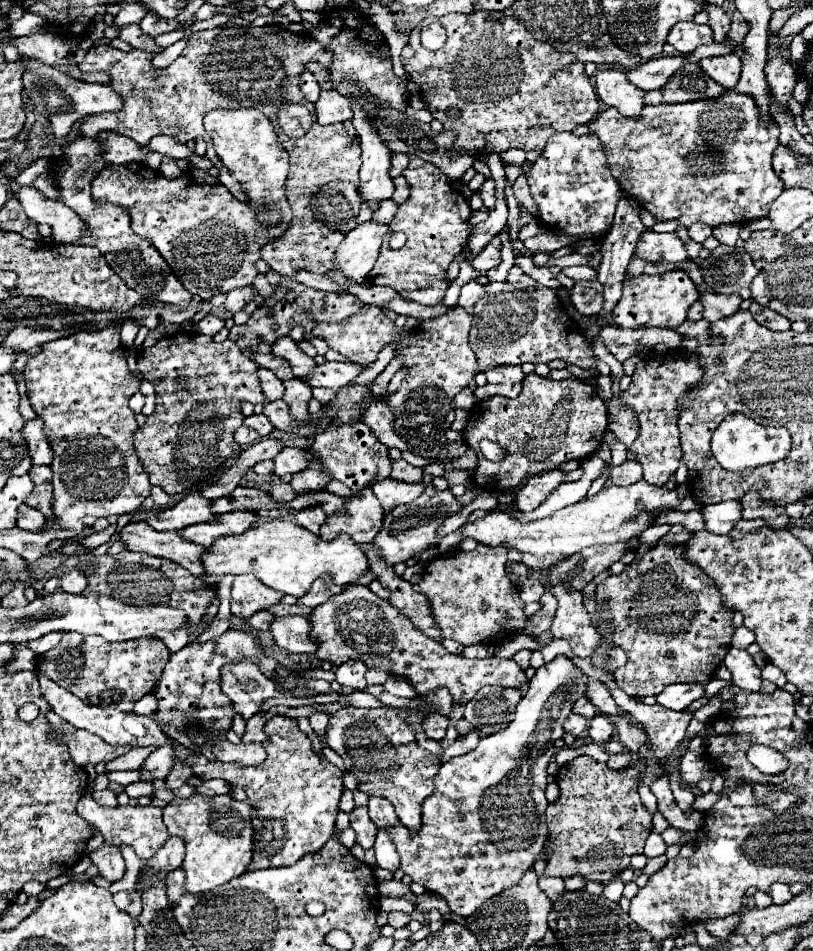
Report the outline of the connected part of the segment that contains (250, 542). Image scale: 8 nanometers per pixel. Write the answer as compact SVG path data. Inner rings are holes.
M271 519L265 523L257 523L239 537L235 535L217 537L215 543L201 553L201 563L203 563L203 585L207 589L213 589L223 575L237 577L251 573L263 585L295 597L303 597L309 591L311 583L327 573L333 577L335 583L345 585L349 581L355 581L367 571L365 553L359 549L359 545L353 543L351 537L341 533L337 539L327 543L315 533L287 519Z

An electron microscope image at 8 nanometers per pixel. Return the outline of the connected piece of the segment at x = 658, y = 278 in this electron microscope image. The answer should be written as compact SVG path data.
M669 271L663 275L639 275L639 277L627 277L623 281L623 297L619 299L615 311L613 311L613 323L617 327L679 327L685 317L687 309L699 299L697 287L689 279L685 271Z

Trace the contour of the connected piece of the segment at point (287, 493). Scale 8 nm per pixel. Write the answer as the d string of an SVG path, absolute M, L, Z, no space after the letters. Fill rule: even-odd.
M275 479L275 481L271 483L269 495L271 495L277 503L289 503L291 499L295 499L295 497L297 497L297 495L293 493L291 485L289 485L287 481L283 481L283 479Z

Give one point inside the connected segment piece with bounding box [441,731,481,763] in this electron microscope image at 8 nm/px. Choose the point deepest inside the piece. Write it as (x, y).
(464, 743)

